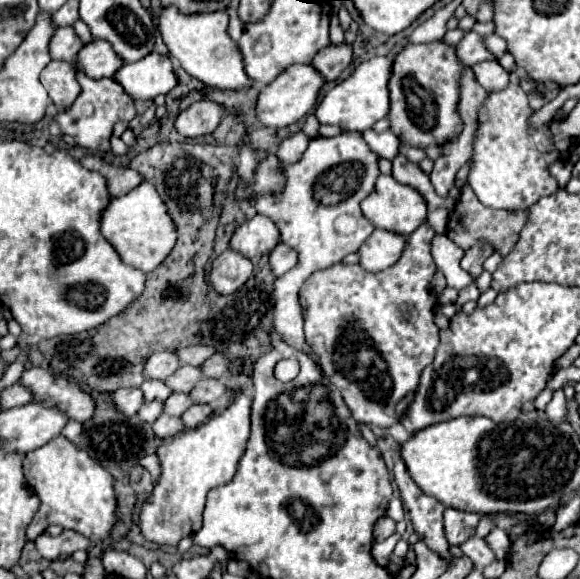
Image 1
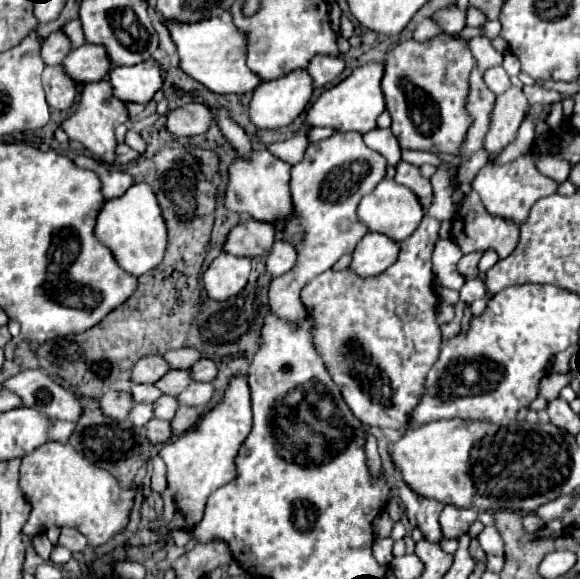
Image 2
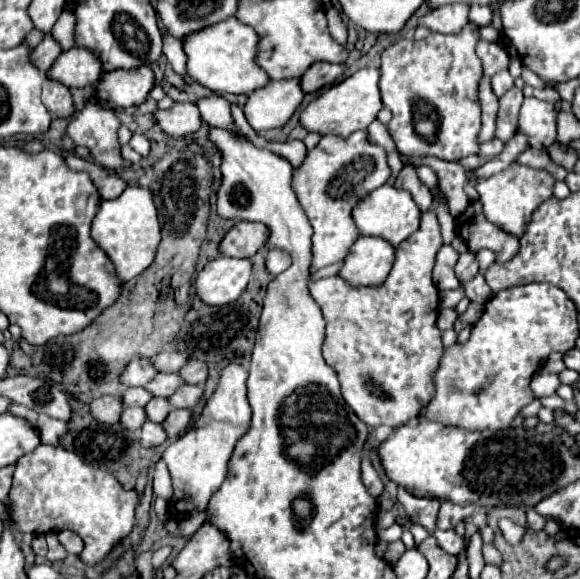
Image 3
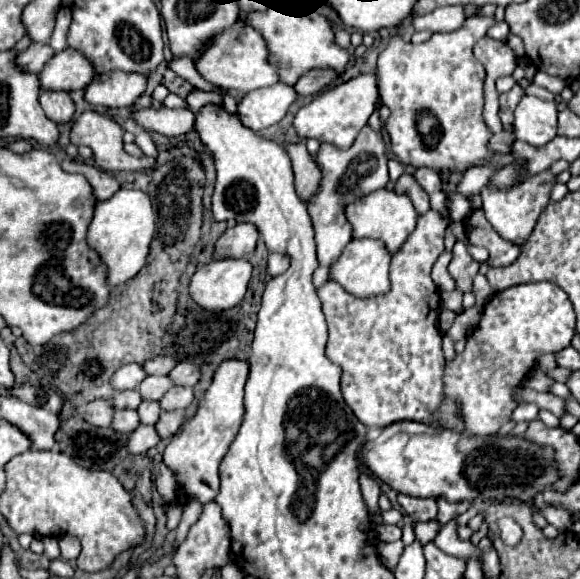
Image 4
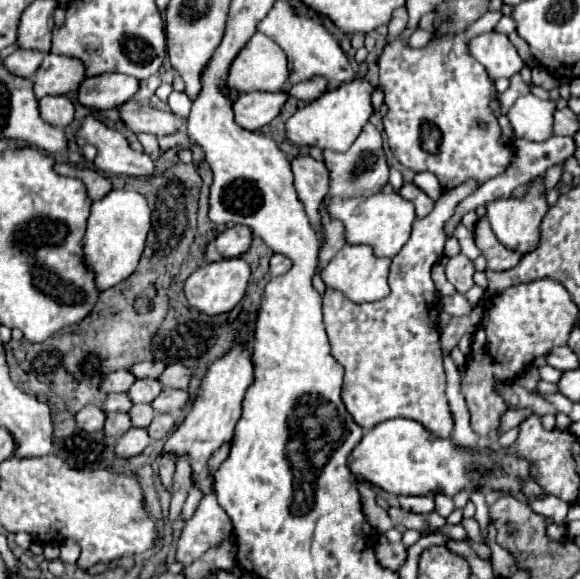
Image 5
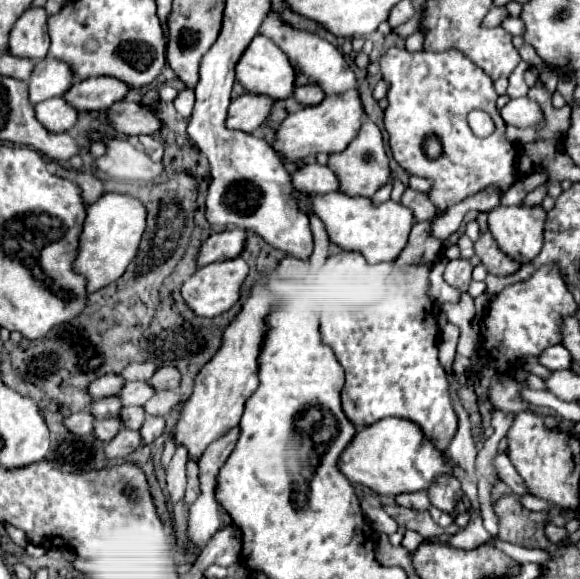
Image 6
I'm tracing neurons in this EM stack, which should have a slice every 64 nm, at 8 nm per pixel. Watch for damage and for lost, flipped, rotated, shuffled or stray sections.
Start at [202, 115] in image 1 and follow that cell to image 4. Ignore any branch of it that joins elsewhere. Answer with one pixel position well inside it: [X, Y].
[171, 122]

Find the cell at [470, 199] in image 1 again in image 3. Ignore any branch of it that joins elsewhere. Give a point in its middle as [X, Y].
[477, 232]

